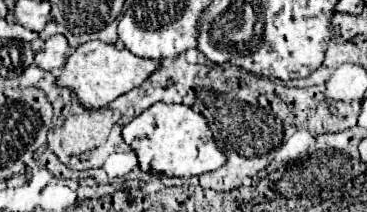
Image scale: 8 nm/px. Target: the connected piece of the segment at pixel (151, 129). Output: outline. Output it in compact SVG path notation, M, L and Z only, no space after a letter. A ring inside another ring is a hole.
M154 103L122 129L122 137L136 151L140 167L150 173L192 177L226 165L226 155L218 149L208 119L188 105Z

